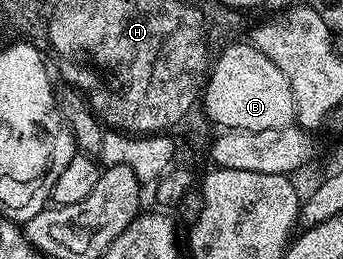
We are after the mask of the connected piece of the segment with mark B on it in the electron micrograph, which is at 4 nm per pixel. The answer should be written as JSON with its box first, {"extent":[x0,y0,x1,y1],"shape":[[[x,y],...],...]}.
{"extent":[200,42,295,130],"shape":[[[230,42],[222,53],[217,53],[209,71],[213,79],[208,98],[200,103],[209,121],[223,124],[226,130],[272,130],[288,128],[295,123],[294,95],[288,78],[280,66],[272,63],[267,56],[260,54],[253,43]]]}

